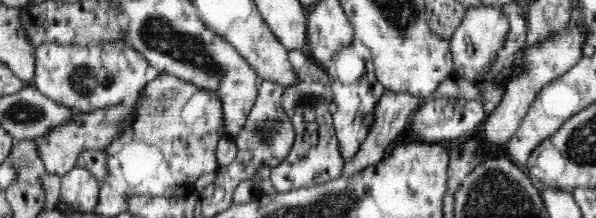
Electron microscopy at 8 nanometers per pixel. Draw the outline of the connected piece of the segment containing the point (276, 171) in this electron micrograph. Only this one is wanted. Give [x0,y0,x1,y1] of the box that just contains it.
[271,49,345,193]

